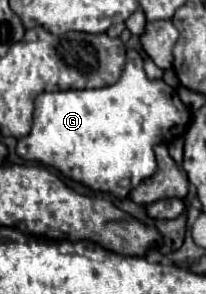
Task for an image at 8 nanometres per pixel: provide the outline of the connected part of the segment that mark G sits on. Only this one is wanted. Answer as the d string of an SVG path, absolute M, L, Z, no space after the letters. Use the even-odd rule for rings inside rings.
M128 50L126 68L120 80L112 86L96 90L66 90L38 94L34 102L32 130L18 142L16 154L24 160L38 160L46 166L54 166L62 174L82 182L84 186L96 192L110 192L118 200L124 200L142 180L150 178L158 170L152 148L160 142L160 136L166 136L164 130L178 130L180 124L182 130L186 130L190 124L188 106L182 104L176 90L170 88L166 82L148 80L144 74L142 56L136 50Z

